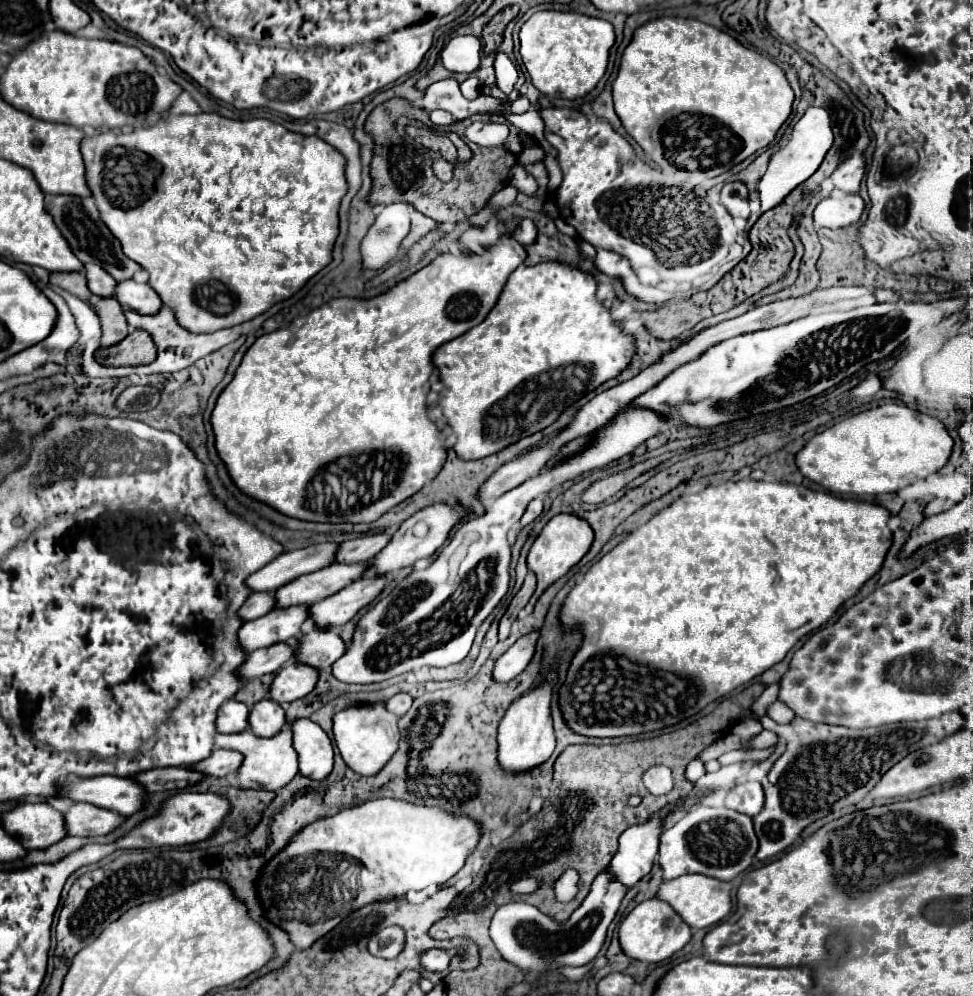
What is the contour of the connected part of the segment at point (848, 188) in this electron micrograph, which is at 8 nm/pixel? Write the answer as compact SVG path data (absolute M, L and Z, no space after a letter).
M861 152L861 154L851 154L849 158L845 158L845 162L837 166L831 178L833 178L833 184L841 188L843 192L859 192L863 174L865 174L865 156Z

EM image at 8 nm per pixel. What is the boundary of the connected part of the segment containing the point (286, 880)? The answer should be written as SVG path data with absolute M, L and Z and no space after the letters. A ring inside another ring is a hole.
M395 798L371 800L303 828L303 832L263 868L259 896L269 920L285 928L297 948L309 948L317 938L325 936L343 918L365 904L389 896L405 896L407 890L423 890L431 884L443 886L465 866L479 836L481 826L477 826L473 818L465 818L465 814L445 814L445 810L437 810L437 806L413 806L411 802Z

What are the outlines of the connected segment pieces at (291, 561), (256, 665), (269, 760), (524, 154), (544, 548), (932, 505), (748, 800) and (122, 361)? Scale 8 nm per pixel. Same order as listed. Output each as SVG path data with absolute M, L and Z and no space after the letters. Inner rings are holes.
M321 542L313 544L301 550L285 552L277 556L273 562L257 570L247 578L247 586L253 592L265 592L265 590L277 590L285 586L285 582L291 582L293 578L299 578L301 574L317 572L325 566L331 566L337 562L337 550L339 542Z
M279 642L277 646L269 646L269 648L251 652L239 672L241 672L241 678L251 680L257 676L277 672L283 664L291 662L293 658L295 658L295 646L289 642L285 642L285 644Z
M283 726L281 732L269 738L257 738L251 730L243 730L241 734L217 734L215 736L217 748L227 748L227 750L239 750L245 760L241 768L237 770L237 780L241 788L253 788L253 790L273 790L279 792L283 790L299 772L299 762L297 762L297 752L293 750L293 732L289 726Z
M535 142L535 144L531 144L531 146L525 146L523 150L521 150L521 154L519 154L519 158L517 158L517 164L521 164L521 166L531 166L533 162L543 162L545 160L545 150L543 150L543 146L539 144L539 142Z
M557 514L553 516L547 526L541 530L541 534L537 536L537 540L533 542L531 550L529 550L529 556L527 556L527 566L531 572L535 572L537 576L537 590L535 594L531 596L531 600L527 602L525 606L525 612L523 614L531 614L533 612L533 606L537 602L537 598L553 584L557 582L561 576L565 576L587 552L589 552L589 546L593 542L593 530L591 526L577 518L577 516L571 516L571 514Z
M931 500L931 502L925 506L925 516L935 516L935 514L939 514L939 512L945 512L945 510L949 510L953 504L955 504L955 502L951 502L951 500Z
M759 782L737 784L727 792L727 798L725 798L727 808L743 812L747 816L757 816L763 810L763 804L765 804L765 798Z
M143 330L131 332L123 342L113 348L97 350L97 362L103 366L141 366L151 364L157 356L157 346Z

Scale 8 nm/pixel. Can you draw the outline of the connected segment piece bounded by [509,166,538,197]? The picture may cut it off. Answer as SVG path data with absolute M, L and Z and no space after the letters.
M513 166L509 180L511 180L513 186L517 186L519 192L523 192L531 197L537 196L538 185L535 184L535 180L521 166Z

